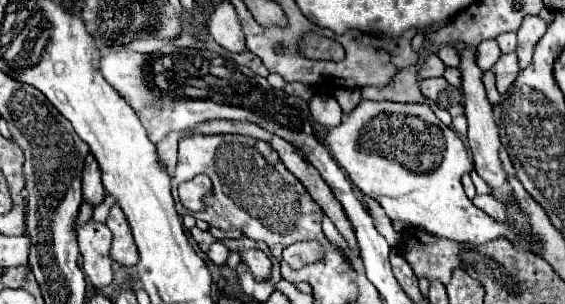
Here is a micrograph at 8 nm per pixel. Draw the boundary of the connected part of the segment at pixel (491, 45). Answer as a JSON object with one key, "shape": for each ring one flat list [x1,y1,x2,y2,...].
{"shape":[[487,39,487,41,479,43,477,45,477,67,481,71,489,71,497,63,499,55,501,55,501,51,499,51,499,45,495,39]]}

